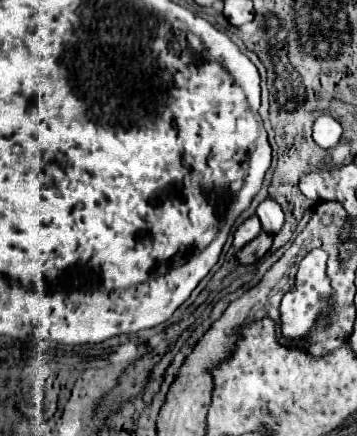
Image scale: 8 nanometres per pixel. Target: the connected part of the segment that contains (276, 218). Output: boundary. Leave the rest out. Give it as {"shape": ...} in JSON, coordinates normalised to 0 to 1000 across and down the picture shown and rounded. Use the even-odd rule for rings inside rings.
{"shape":[[[748,454],[742,463],[725,468],[720,495],[725,495],[725,505],[731,505],[737,528],[742,528],[748,537],[759,537],[759,541],[770,541],[770,537],[793,523],[793,514],[798,514],[798,491],[793,491],[787,472],[782,472],[765,454]]]}

